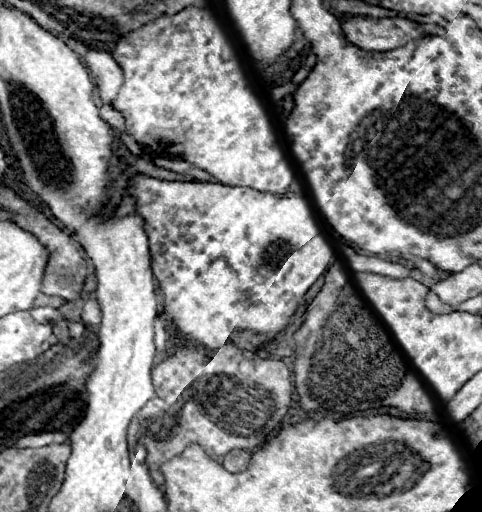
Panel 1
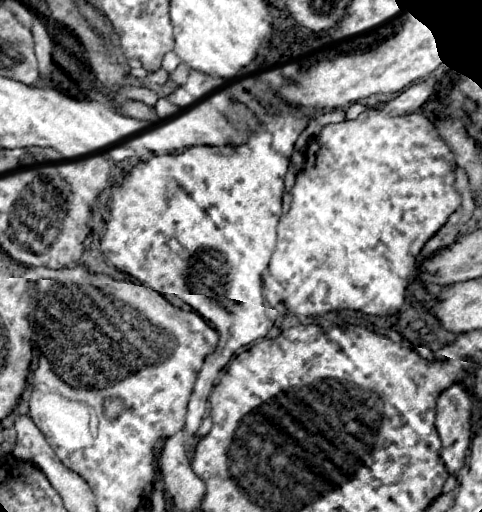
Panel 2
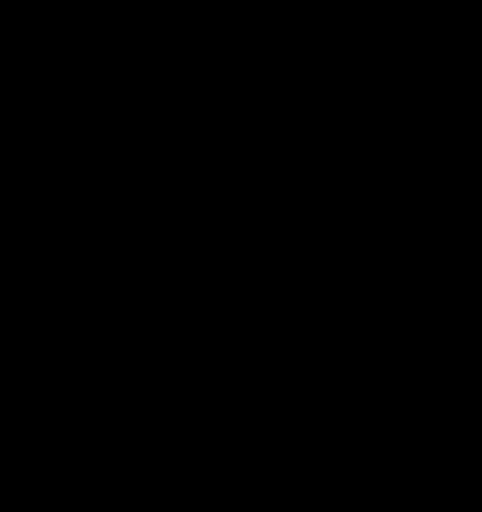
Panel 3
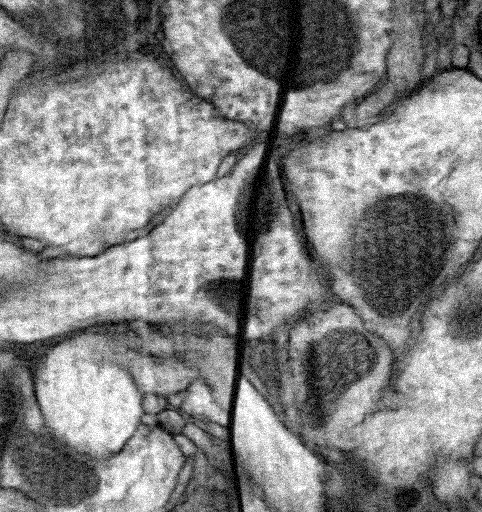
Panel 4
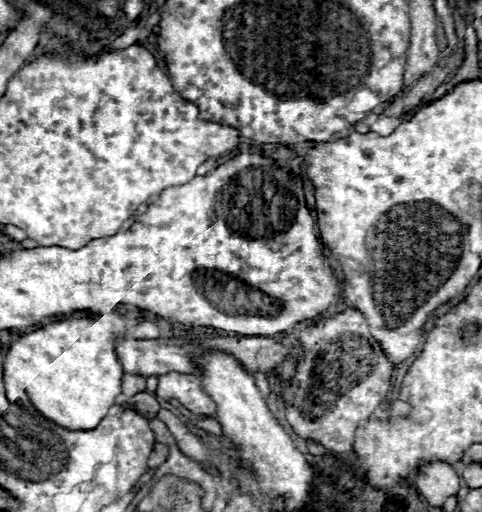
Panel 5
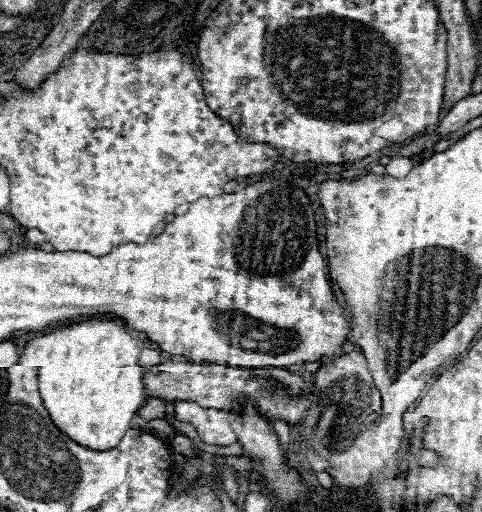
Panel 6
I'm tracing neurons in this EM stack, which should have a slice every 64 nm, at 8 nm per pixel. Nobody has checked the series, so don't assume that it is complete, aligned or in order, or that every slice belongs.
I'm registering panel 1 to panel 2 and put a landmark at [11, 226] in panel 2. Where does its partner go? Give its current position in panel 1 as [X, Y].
[249, 434]

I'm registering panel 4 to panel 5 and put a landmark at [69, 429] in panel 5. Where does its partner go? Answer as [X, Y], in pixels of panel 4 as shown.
[97, 451]

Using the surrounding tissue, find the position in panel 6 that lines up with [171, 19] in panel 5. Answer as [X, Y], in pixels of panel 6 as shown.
[210, 35]

